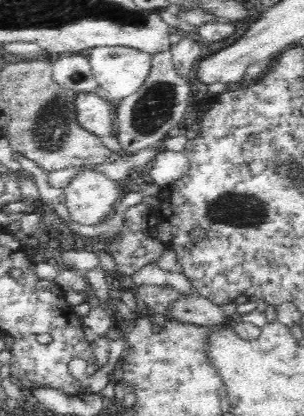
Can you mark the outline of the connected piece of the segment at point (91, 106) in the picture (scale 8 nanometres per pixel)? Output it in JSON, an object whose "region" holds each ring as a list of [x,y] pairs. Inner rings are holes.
{"region":[[[80,93],[76,95],[73,106],[81,128],[99,138],[112,135],[115,102],[105,101],[95,93]]]}

